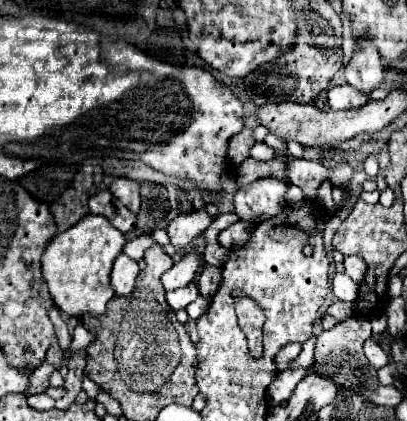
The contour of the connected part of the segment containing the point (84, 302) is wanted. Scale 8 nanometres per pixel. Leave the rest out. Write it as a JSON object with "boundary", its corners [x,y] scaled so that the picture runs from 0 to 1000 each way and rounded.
{"boundary":[[[209,513],[194,532],[170,542],[165,551],[140,556],[111,603],[106,603],[106,656],[120,675],[120,698],[135,727],[184,755],[204,755],[209,746],[253,751],[263,736],[263,717],[283,703],[278,684],[268,679],[268,651],[283,613],[302,599],[307,561],[287,551],[253,513]]]}

